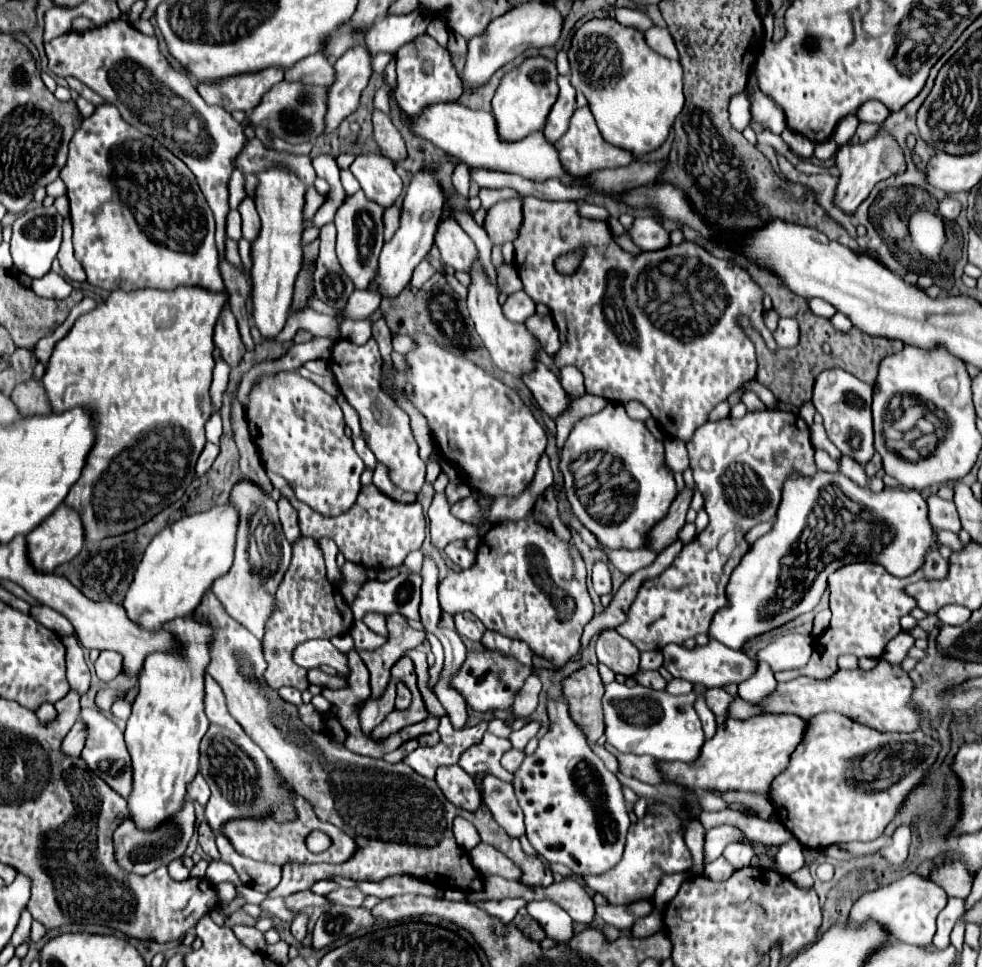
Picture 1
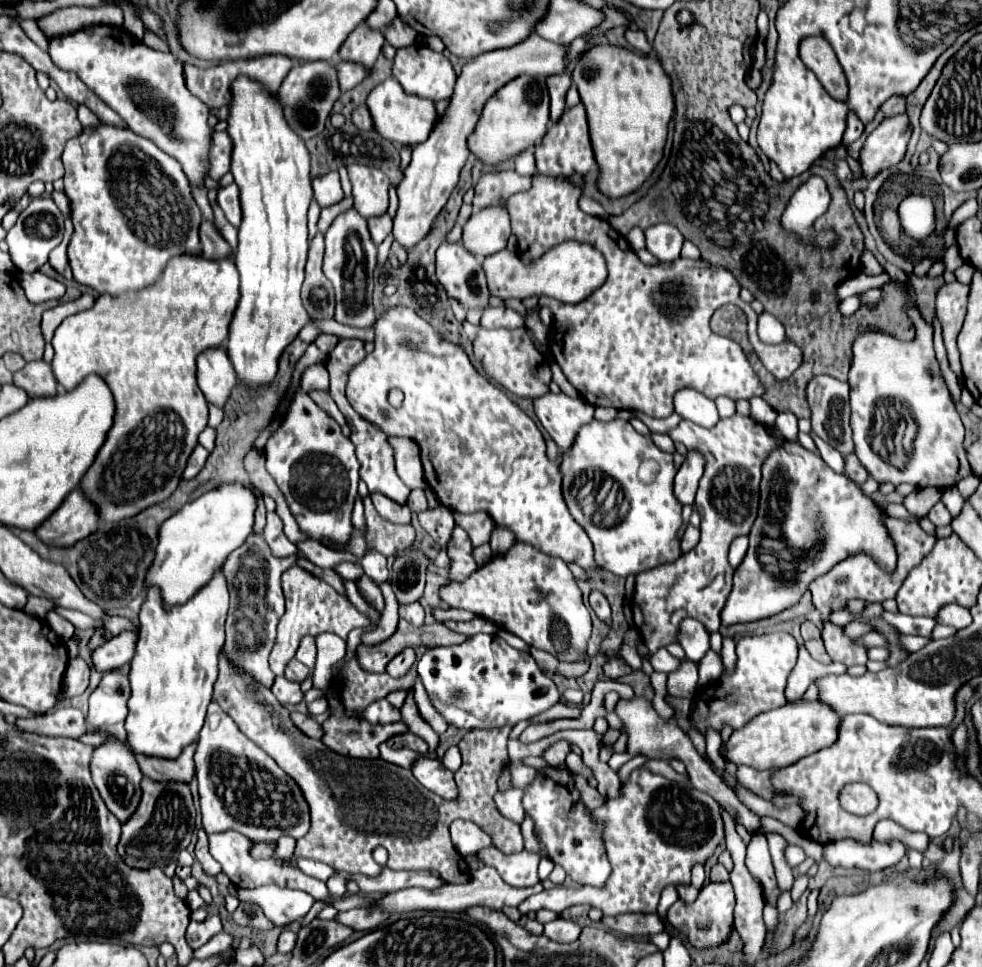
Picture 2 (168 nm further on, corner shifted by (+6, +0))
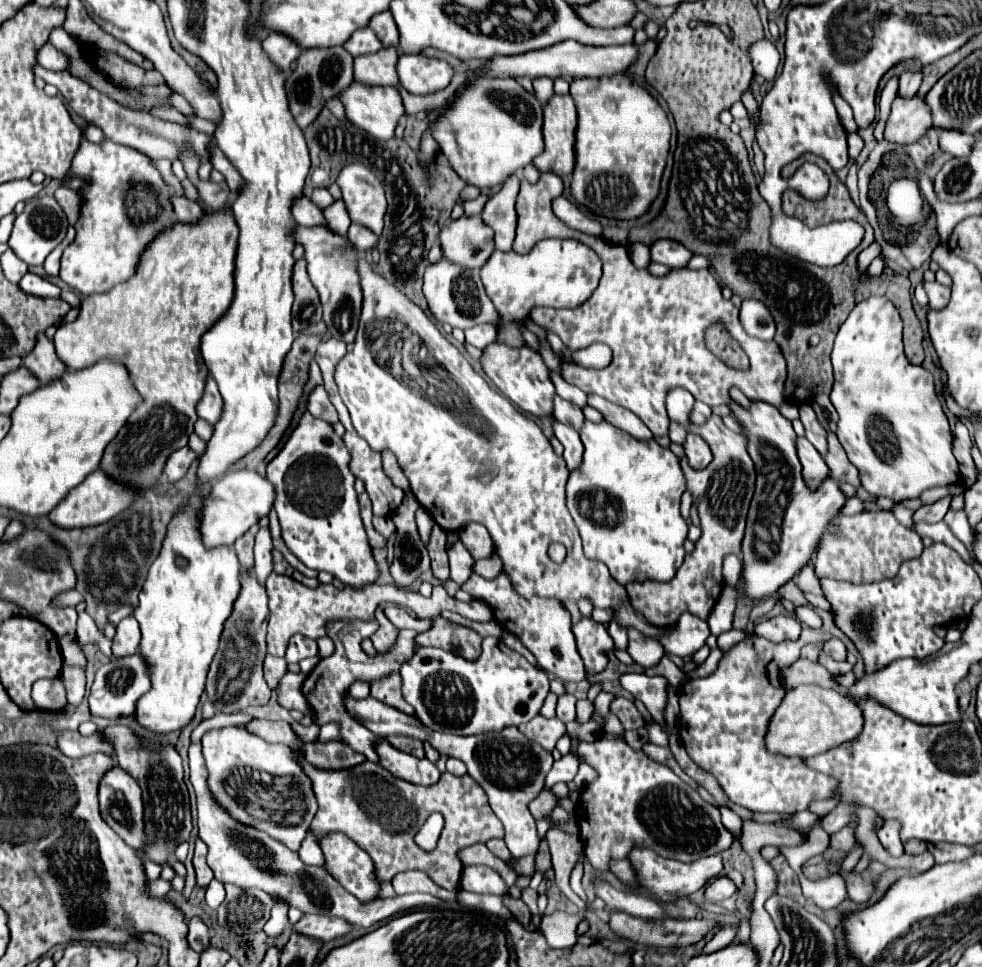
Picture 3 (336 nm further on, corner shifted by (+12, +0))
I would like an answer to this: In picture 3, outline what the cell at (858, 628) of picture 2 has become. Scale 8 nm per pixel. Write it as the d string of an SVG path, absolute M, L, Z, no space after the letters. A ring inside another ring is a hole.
M802 630L798 641L784 641L784 643L770 643L762 637L750 635L746 641L738 643L732 651L724 653L720 659L720 665L714 673L708 677L688 679L680 687L680 739L694 763L710 771L720 785L724 787L726 795L732 803L742 805L754 813L768 813L768 811L782 811L782 813L798 813L808 809L812 801L824 801L832 799L836 793L836 779L828 779L828 775L812 771L810 767L804 767L804 759L798 757L786 757L776 755L766 749L766 733L768 723L778 709L782 697L786 695L786 689L780 683L780 669L792 665L798 657L802 646L808 643L816 643L818 639L826 642L831 635L818 636L817 631Z

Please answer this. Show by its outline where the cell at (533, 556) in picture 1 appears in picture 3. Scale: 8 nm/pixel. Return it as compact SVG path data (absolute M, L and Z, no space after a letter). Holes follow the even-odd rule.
M500 573L498 577L494 577L490 581L484 577L478 577L478 575L470 575L470 579L462 585L462 589L478 599L484 599L490 605L498 625L502 629L514 633L522 641L522 645L532 651L532 655L536 657L538 665L544 671L548 671L550 675L554 675L566 683L568 681L582 681L586 677L584 663L582 663L580 653L576 649L576 641L574 641L572 625L570 625L570 613L562 607L560 601L556 601L556 599L532 599L532 601L528 601L528 599L520 597L514 591L506 573Z

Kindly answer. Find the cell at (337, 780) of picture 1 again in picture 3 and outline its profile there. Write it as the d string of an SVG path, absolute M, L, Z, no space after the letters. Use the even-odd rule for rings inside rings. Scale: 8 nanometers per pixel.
M302 761L302 767L314 783L314 793L320 805L310 831L314 831L318 839L330 831L346 833L372 857L380 883L390 881L400 871L418 869L444 889L460 887L462 861L458 859L458 851L478 843L476 839L504 837L504 827L488 807L484 789L480 789L470 775L456 777L444 773L432 787L420 787L394 777L378 763L370 761L364 761L356 769L352 767L338 773L316 769L306 761ZM432 811L442 813L444 829L436 849L424 851L414 843L414 835Z

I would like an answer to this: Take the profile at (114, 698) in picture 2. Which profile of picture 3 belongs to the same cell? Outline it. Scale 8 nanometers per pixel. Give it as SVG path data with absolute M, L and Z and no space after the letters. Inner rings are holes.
M140 653L116 657L108 665L102 665L96 673L94 685L90 689L90 711L98 717L106 719L118 719L122 715L132 715L136 709L136 699L140 695L150 691L150 679L148 679L148 667L144 667L144 659L140 659Z

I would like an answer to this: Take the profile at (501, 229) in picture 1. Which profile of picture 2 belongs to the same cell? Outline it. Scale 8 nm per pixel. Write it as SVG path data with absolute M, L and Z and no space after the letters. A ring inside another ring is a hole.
M500 205L486 207L474 213L462 233L464 247L472 251L476 257L486 257L498 253L506 247L510 237L510 217L508 211Z

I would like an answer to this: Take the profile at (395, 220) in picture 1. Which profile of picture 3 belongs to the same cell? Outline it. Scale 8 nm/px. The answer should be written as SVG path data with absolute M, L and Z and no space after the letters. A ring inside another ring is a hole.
M356 223L350 225L350 229L348 229L348 239L350 239L350 243L356 247L358 253L364 253L364 251L372 249L372 247L376 245L376 241L378 241L378 237L376 237L372 231L368 231L366 227L360 227L360 225L356 225Z

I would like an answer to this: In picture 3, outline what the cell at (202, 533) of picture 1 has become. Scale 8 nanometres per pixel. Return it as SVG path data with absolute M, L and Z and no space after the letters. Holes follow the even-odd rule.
M240 469L226 473L222 479L218 479L208 495L204 499L204 511L202 511L202 541L208 547L222 547L222 545L234 545L238 537L242 537L252 525L256 525L262 517L266 517L274 505L276 491L272 483L262 477L260 473L252 469Z

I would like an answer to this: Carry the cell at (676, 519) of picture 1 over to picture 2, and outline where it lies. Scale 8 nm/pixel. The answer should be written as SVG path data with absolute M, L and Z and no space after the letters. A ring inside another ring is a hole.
M690 451L686 461L682 463L682 467L678 469L676 479L674 479L674 495L678 497L680 503L694 503L702 471L704 471L702 457L698 453Z

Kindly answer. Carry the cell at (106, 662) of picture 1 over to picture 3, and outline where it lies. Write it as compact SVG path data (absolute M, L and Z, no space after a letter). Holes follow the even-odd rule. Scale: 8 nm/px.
M134 617L122 619L116 627L116 637L114 637L114 645L112 645L114 657L132 655L138 651L138 645L140 645L140 627L138 627L136 619Z

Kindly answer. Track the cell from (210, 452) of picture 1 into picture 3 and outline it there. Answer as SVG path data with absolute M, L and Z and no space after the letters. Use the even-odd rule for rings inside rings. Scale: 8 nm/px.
M182 447L178 451L174 451L170 457L168 457L168 463L164 467L164 477L166 481L174 483L178 479L182 479L190 467L190 463L196 459L198 455L190 449L190 447Z

